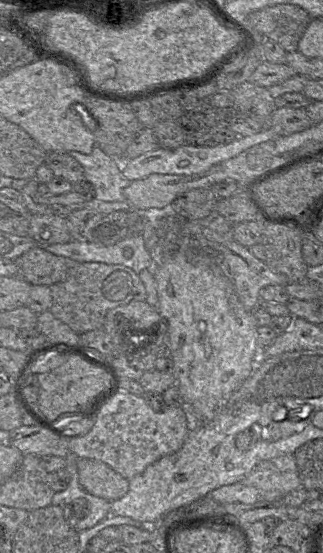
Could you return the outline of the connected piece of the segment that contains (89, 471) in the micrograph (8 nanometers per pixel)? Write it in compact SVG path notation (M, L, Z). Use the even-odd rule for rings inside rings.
M78 457L77 469L81 487L91 495L115 501L129 490L129 479L100 460Z

